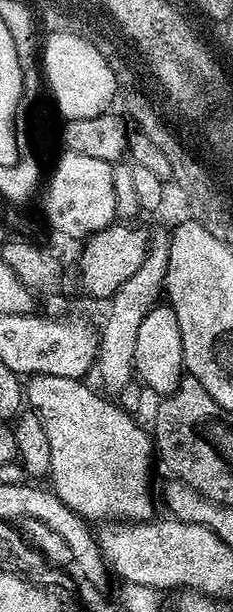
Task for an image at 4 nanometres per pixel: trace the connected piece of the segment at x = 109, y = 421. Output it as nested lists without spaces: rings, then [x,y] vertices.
[[[35,374],[28,379],[27,385],[23,390],[23,398],[32,409],[41,415],[43,428],[47,428],[47,440],[51,443],[51,468],[49,469],[49,478],[51,479],[51,489],[53,493],[67,504],[79,517],[86,520],[93,518],[105,518],[101,520],[124,520],[126,522],[147,522],[154,517],[153,514],[153,494],[149,491],[149,469],[155,466],[155,447],[150,431],[145,430],[136,422],[134,415],[130,411],[122,408],[116,401],[102,396],[96,389],[92,390],[86,383],[79,378],[68,378],[67,376],[47,376],[46,374]]]

